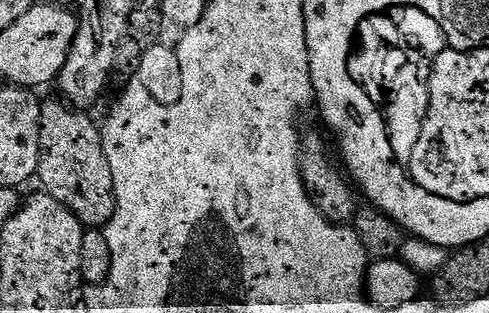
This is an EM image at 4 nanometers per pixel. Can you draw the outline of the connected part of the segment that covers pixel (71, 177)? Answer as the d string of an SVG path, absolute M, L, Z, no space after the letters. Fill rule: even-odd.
M45 98L40 109L40 164L36 170L38 183L44 186L41 188L47 195L66 205L66 209L70 209L70 213L74 213L74 217L78 217L85 228L103 229L114 217L116 198L114 177L110 173L110 161L106 161L101 128L88 116L87 110L77 109L56 99Z

